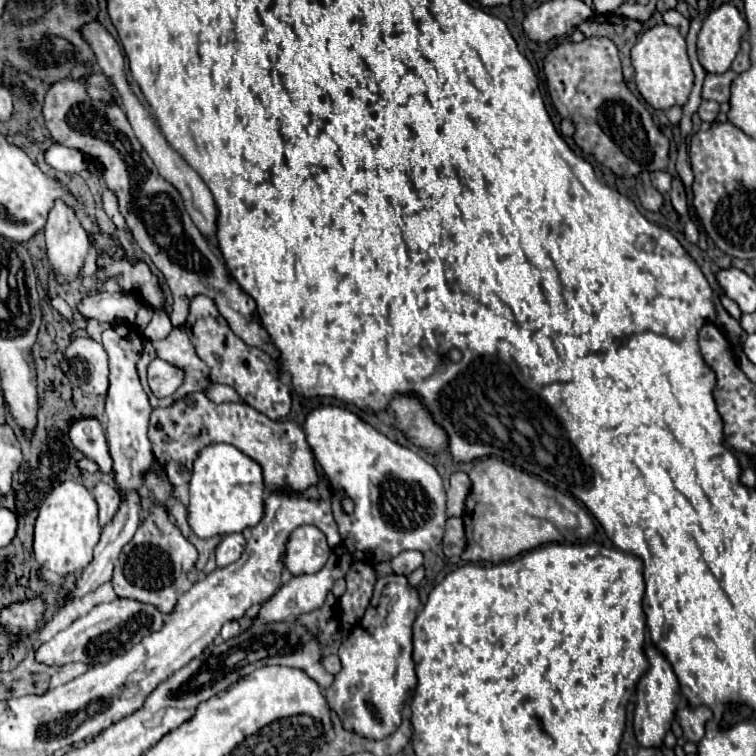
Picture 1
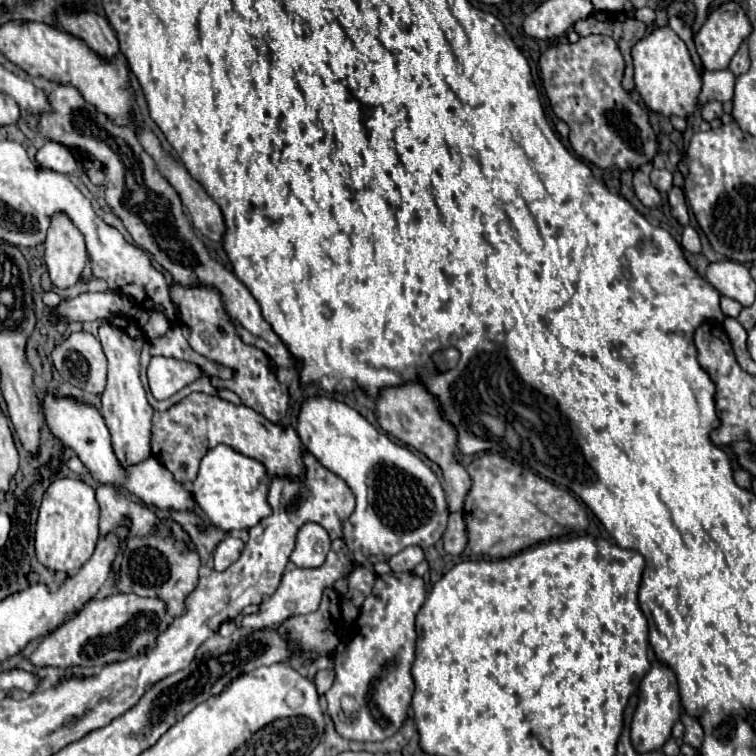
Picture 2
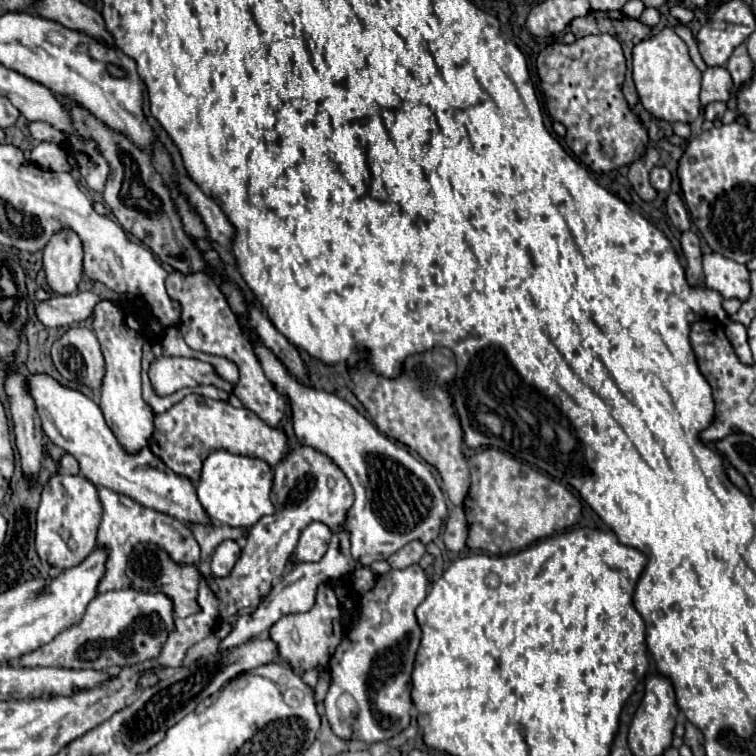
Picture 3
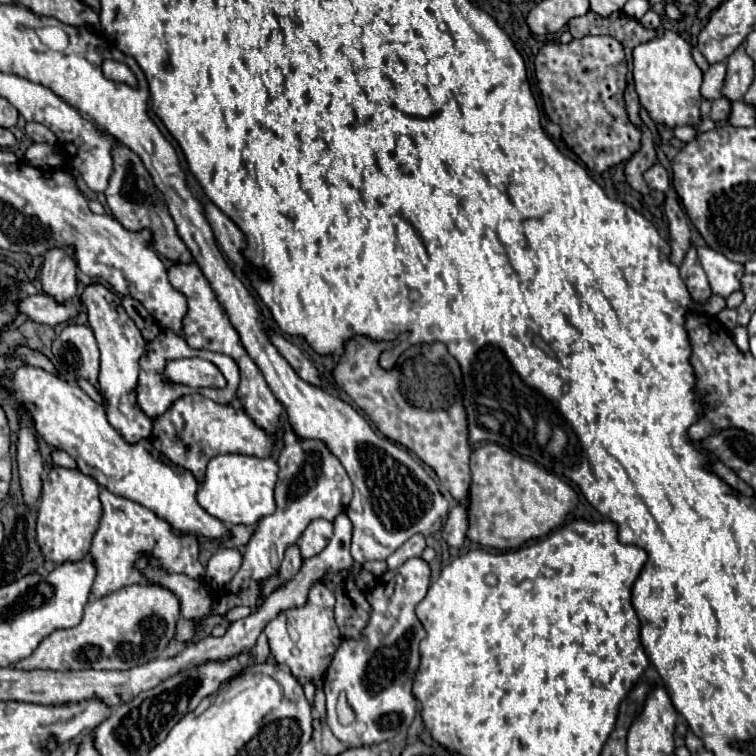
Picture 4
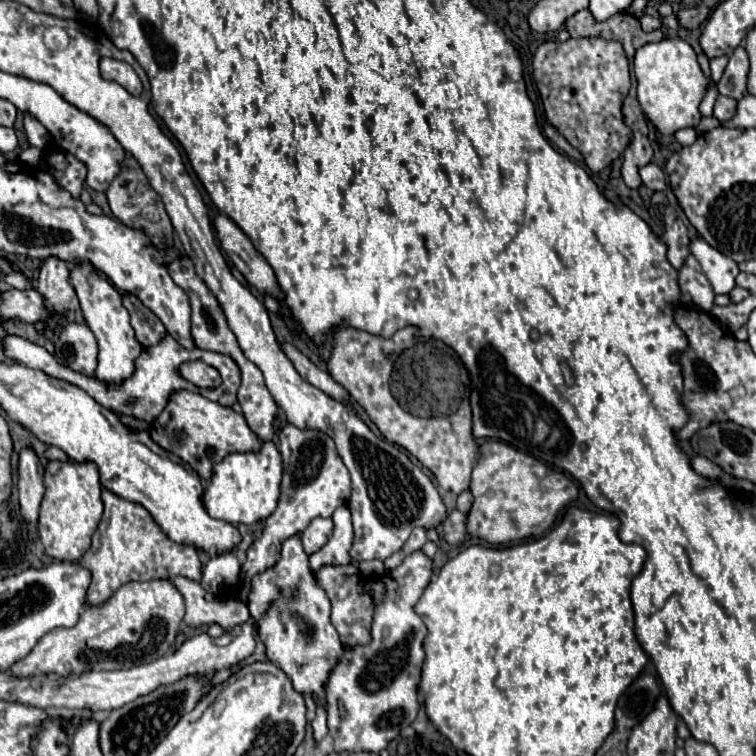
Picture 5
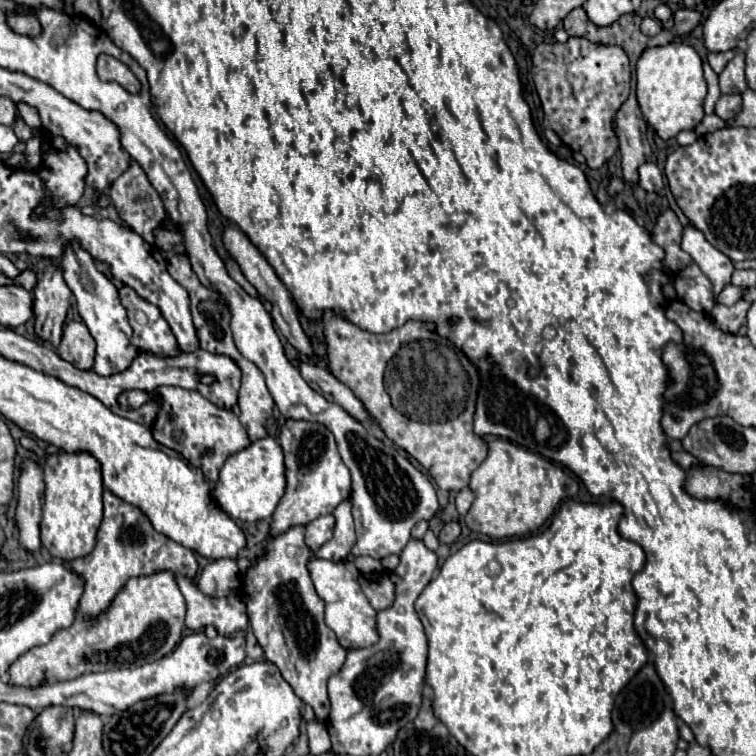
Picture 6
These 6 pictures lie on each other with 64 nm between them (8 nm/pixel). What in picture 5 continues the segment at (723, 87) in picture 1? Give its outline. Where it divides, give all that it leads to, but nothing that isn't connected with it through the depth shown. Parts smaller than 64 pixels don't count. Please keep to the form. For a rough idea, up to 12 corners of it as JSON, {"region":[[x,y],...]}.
{"region":[[720,56],[710,60],[710,80],[718,84],[728,58]]}

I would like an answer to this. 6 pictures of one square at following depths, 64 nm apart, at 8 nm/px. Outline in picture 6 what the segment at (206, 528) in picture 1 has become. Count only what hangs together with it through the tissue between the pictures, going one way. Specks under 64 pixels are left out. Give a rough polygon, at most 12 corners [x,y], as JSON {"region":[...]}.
{"region":[[272,436],[224,462],[212,500],[232,520],[272,516],[284,494]]}

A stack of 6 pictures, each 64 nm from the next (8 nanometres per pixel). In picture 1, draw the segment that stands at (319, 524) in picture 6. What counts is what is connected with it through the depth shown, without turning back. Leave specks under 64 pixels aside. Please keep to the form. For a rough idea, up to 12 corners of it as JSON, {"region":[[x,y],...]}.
{"region":[[316,526],[288,538],[282,564],[292,576],[316,574],[330,548]]}

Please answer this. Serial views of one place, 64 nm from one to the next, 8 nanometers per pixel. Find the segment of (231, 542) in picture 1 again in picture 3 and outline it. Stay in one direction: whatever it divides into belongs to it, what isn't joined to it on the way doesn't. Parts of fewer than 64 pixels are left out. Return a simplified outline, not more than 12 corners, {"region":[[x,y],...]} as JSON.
{"region":[[224,540],[212,560],[214,576],[228,576],[240,558],[236,540]]}

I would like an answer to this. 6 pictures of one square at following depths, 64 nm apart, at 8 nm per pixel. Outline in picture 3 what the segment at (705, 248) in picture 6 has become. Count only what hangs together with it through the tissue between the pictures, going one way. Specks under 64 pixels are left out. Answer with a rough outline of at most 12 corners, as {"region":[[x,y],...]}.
{"region":[[704,256],[704,284],[722,298],[750,298],[750,272]]}

